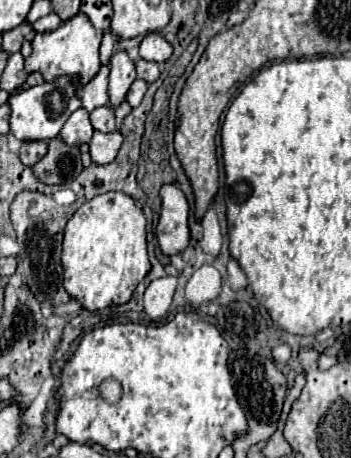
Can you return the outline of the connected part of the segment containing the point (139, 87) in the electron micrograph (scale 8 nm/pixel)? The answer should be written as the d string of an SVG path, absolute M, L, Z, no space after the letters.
M135 80L135 82L131 84L129 94L127 94L127 102L131 104L131 108L135 108L135 106L141 104L145 92L147 92L147 82L143 82L143 80Z

